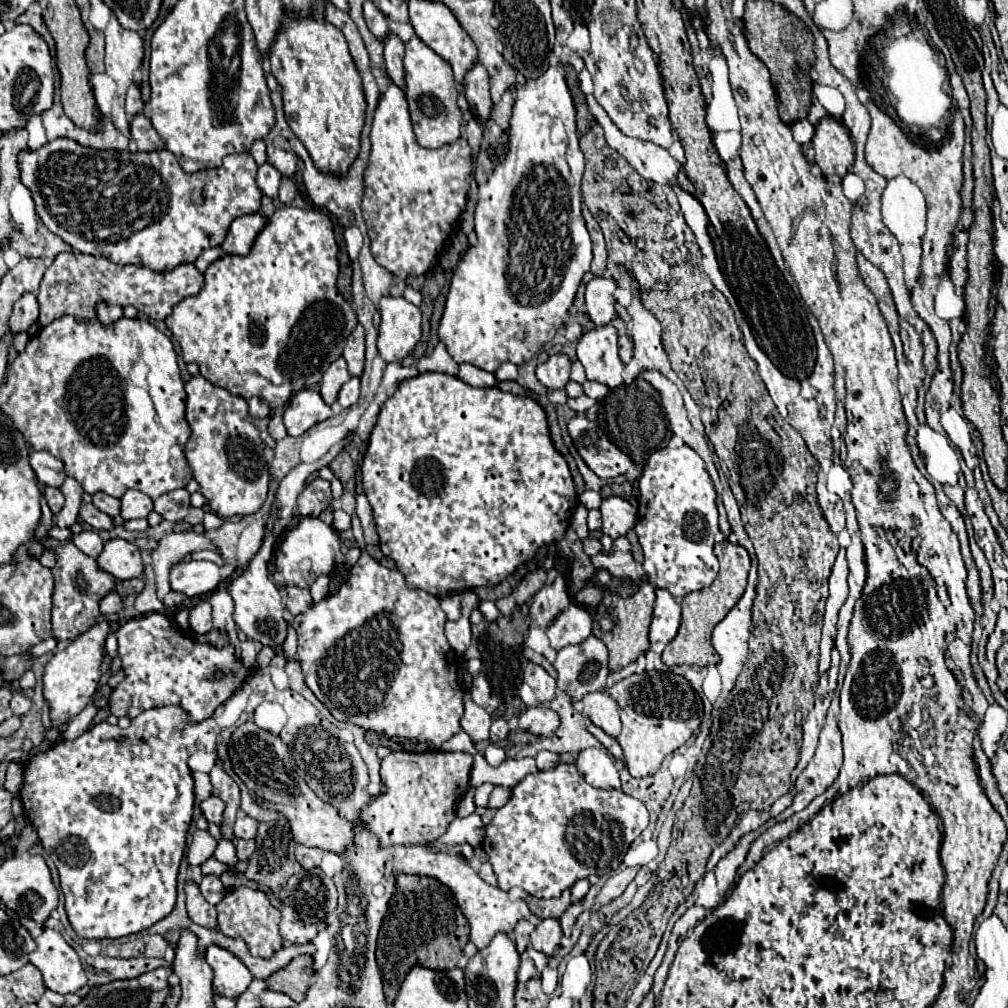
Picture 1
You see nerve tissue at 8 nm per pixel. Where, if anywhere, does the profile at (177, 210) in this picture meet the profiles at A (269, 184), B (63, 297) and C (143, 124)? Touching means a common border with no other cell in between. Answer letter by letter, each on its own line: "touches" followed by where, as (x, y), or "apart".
A: touches (256, 182)
B: touches (131, 264)
C: touches (151, 151)

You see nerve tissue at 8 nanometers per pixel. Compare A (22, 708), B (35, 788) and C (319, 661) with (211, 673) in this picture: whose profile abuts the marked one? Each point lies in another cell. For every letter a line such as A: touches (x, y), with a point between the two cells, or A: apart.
A: apart
B: touches (173, 705)
C: apart

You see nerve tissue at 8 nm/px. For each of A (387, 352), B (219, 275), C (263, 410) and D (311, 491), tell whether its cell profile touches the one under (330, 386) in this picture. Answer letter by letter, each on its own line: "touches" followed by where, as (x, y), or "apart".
A: apart
B: touches (327, 369)
C: apart
D: apart

